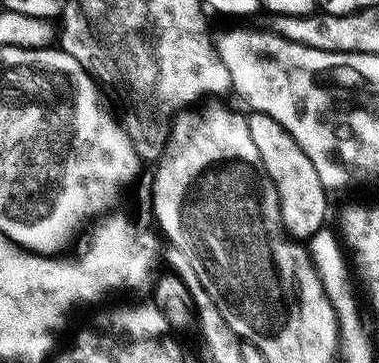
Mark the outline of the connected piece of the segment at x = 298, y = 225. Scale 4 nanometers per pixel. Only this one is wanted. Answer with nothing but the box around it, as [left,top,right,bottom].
[246,112,329,239]

